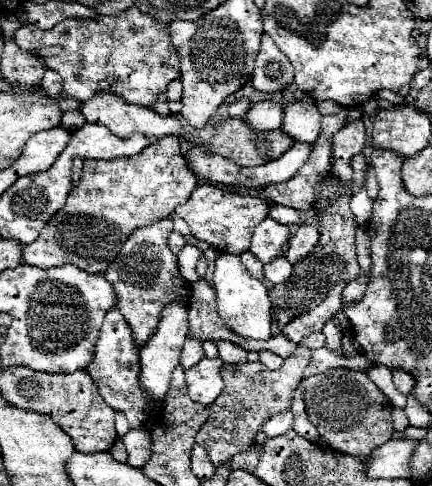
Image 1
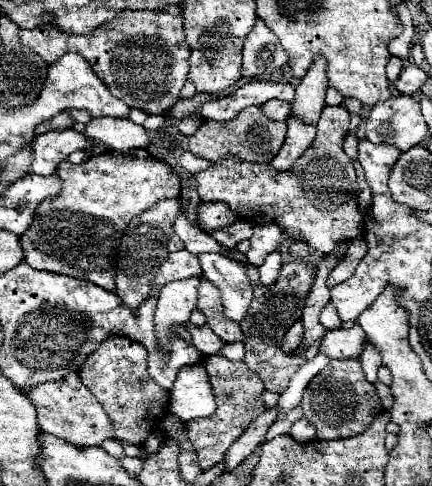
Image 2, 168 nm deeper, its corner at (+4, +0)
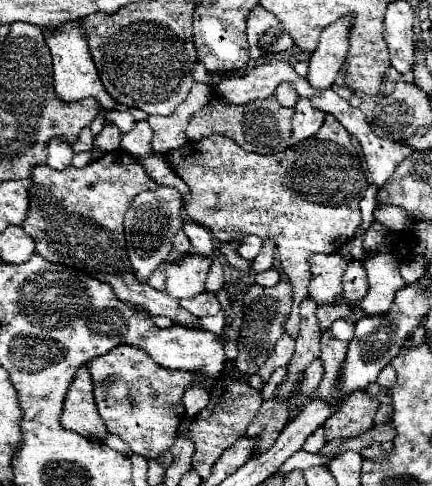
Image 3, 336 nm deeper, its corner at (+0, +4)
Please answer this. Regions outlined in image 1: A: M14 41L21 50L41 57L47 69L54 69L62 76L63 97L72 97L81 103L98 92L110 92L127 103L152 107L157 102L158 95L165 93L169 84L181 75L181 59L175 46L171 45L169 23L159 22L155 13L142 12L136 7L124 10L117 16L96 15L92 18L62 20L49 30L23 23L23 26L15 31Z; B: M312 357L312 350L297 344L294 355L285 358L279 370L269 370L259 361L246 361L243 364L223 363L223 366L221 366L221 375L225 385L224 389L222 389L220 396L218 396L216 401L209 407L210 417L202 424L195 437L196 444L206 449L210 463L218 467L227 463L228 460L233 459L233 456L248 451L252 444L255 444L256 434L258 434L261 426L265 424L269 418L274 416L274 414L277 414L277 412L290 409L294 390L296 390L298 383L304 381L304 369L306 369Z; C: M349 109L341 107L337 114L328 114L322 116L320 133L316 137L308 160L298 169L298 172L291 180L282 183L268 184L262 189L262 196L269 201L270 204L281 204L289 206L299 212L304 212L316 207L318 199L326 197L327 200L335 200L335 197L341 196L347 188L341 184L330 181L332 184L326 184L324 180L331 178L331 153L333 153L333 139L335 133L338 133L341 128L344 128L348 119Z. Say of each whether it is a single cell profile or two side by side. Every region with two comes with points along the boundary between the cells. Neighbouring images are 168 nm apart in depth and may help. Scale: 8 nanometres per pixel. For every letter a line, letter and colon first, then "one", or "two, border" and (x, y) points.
A: one
B: one
C: one

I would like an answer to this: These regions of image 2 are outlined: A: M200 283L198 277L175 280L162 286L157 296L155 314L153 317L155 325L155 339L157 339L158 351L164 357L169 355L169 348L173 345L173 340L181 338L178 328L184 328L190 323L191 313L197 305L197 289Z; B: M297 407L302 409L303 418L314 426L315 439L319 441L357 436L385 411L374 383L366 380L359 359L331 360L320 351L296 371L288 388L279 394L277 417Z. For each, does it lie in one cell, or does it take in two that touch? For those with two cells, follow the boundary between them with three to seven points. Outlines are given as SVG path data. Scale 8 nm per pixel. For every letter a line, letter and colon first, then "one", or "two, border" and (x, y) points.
A: one
B: two, border (330, 359), (305, 386), (299, 406)

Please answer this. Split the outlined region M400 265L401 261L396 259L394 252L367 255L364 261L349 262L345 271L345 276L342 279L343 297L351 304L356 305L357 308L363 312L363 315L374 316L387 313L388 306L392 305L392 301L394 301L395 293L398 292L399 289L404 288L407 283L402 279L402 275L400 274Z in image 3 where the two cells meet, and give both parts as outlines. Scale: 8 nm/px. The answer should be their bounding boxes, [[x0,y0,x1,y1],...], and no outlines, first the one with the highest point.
[[357,253,406,315],[342,261,368,306]]

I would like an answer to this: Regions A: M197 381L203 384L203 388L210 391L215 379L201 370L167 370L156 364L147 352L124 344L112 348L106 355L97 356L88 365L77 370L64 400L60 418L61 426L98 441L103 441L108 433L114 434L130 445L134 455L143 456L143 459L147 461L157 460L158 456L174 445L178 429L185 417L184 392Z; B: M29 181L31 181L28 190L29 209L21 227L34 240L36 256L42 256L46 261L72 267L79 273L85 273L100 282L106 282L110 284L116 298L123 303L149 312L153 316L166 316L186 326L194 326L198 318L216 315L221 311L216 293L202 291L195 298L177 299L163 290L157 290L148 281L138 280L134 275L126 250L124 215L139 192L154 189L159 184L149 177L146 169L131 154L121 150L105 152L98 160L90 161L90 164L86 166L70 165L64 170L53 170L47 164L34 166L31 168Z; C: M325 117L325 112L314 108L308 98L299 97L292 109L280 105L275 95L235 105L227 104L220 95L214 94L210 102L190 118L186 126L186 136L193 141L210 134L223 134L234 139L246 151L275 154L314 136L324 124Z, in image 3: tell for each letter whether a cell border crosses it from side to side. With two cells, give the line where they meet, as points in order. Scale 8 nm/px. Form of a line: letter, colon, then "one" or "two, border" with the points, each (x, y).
A: two, border (87, 365), (92, 381), (94, 406), (97, 409), (101, 422), (109, 432)
B: two, border (178, 299), (177, 303), (197, 318)
C: two, border (294, 109), (291, 118), (291, 133), (288, 140), (289, 146)

